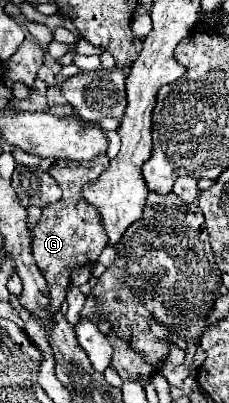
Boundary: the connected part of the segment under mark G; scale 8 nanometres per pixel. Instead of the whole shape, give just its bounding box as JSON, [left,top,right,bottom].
[33,154,109,314]

